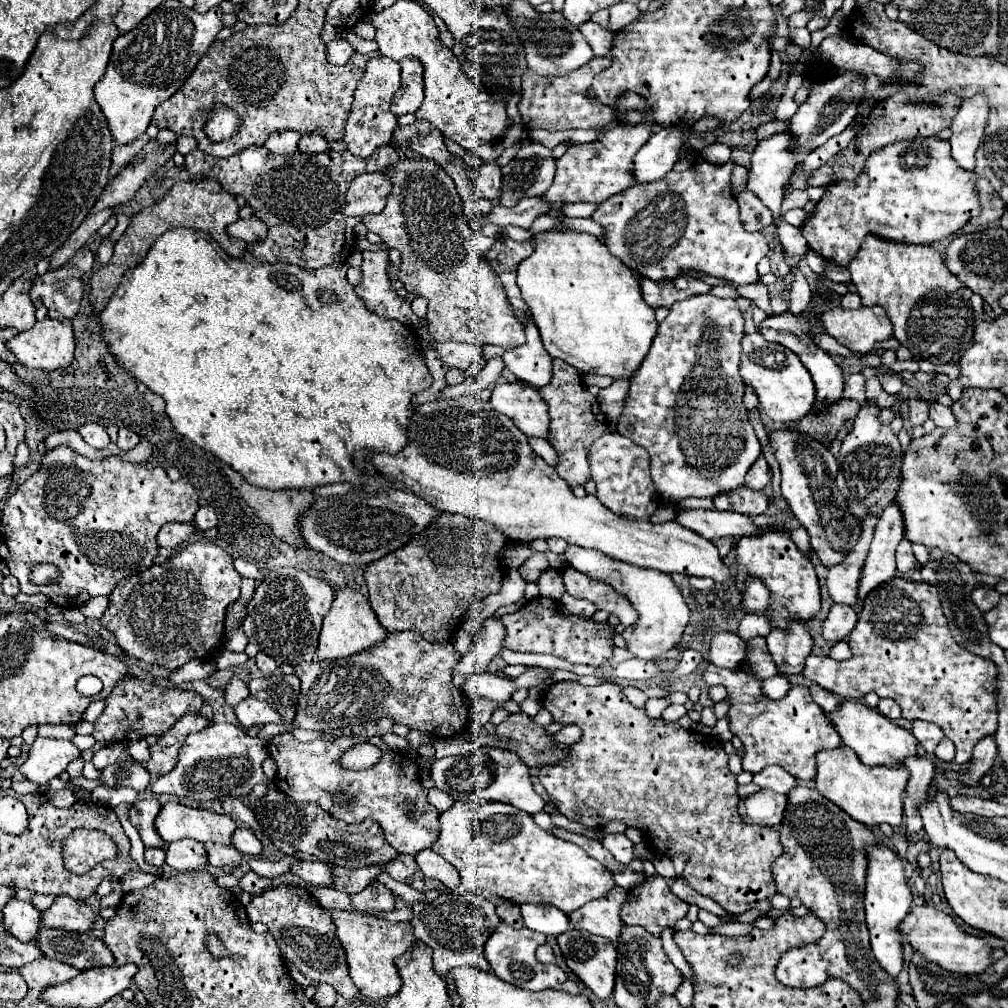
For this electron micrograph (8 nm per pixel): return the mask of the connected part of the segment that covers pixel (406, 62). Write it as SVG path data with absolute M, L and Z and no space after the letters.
M404 58L400 60L402 66L402 86L392 98L392 112L396 116L416 112L418 106L424 100L424 78L422 78L422 66L416 62L416 58Z

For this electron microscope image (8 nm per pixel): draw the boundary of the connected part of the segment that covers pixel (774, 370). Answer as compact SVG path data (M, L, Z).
M760 332L748 334L742 338L742 354L740 354L740 376L744 386L750 386L754 394L758 396L760 408L768 416L768 420L782 424L804 418L810 408L814 406L814 382L810 372L804 368L804 364L798 360L792 350L768 342L762 338Z

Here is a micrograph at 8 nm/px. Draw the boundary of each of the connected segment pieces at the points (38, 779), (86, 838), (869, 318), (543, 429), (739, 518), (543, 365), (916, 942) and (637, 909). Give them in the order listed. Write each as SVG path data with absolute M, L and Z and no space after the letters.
M36 738L30 746L28 760L20 766L20 772L38 786L40 792L48 792L48 782L66 770L68 762L80 756L80 750L68 740Z
M74 830L62 846L64 868L72 874L84 874L104 860L114 860L116 854L116 844L98 830Z
M840 306L826 310L820 316L824 322L824 332L838 340L842 346L854 354L866 354L876 342L888 340L892 336L892 324L880 306L844 310Z
M520 382L496 384L492 390L490 404L498 412L512 418L512 422L526 436L548 436L548 404L534 388L524 386Z
M682 510L676 514L676 522L704 536L706 540L724 536L758 536L762 530L744 514L720 512L720 510Z
M532 318L526 320L524 328L526 328L526 344L504 352L502 360L504 360L506 368L518 380L522 380L534 388L542 388L552 380L552 358L544 350L542 342L540 342L540 334L538 334Z
M928 904L912 906L908 916L900 922L898 930L900 930L900 938L902 938L900 942L902 944L908 942L912 946L912 950L922 954L928 962L936 962L936 966L940 966L946 972L982 974L990 966L992 950L984 942L984 938L964 934L948 914L936 910L934 906L928 906Z
M652 876L628 892L620 918L624 924L644 926L650 934L660 936L666 926L674 928L674 922L684 918L686 912L688 904L672 894L668 882L662 876Z

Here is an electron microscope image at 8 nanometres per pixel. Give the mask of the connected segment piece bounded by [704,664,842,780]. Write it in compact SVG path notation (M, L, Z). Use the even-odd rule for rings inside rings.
M710 664L704 672L704 680L710 686L714 684L726 686L730 694L728 696L732 702L732 708L728 712L730 730L744 744L742 768L750 774L756 774L762 768L776 764L798 780L812 780L816 776L816 758L814 758L816 752L838 748L842 744L834 726L824 716L824 710L814 704L804 684L792 684L790 692L782 700L768 700L766 696L762 696L760 680L744 672L744 668L726 670Z

